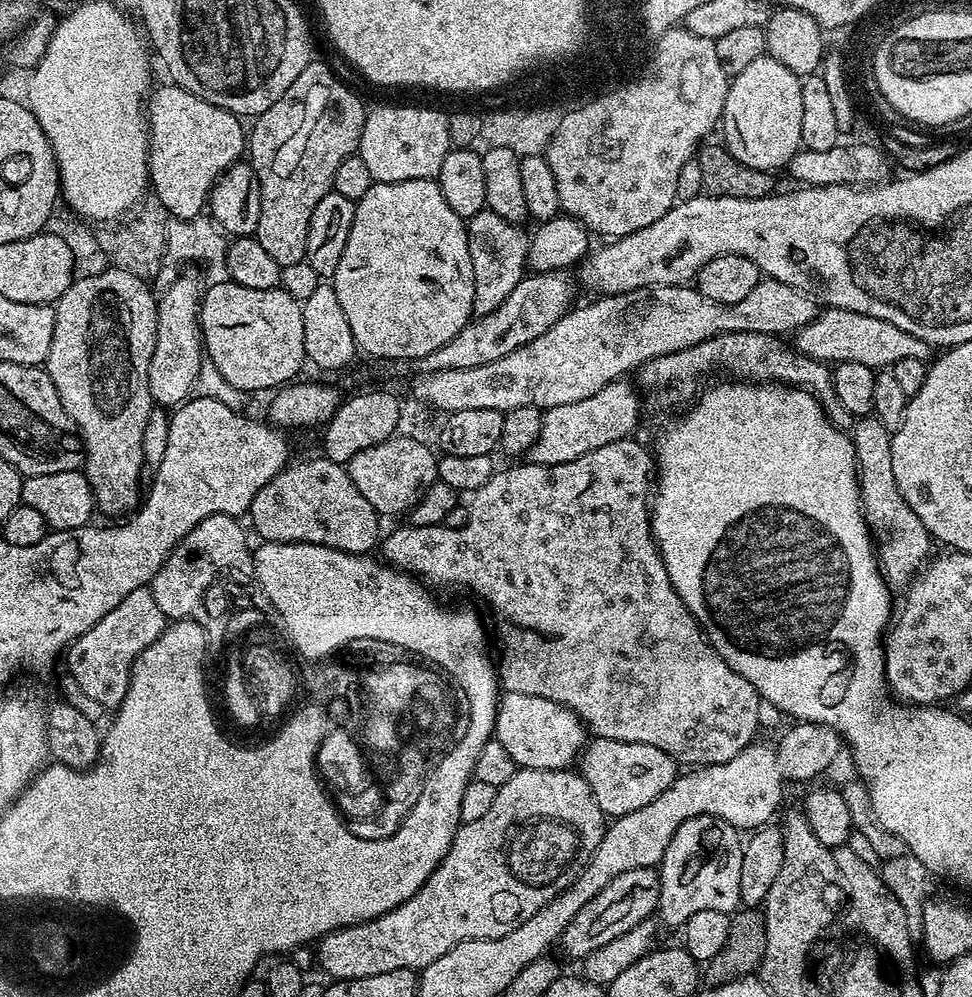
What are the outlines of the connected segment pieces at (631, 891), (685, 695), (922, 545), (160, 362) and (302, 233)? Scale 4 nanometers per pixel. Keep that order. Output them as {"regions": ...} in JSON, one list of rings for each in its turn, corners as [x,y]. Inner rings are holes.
{"regions":[[[[639,868],[626,870],[626,874],[618,874],[607,886],[602,886],[578,914],[574,914],[574,922],[566,926],[558,941],[559,947],[564,947],[564,952],[570,959],[583,962],[588,955],[598,946],[606,946],[618,938],[618,934],[626,934],[638,922],[649,919],[657,911],[660,903],[660,874],[656,868]]],[[[629,438],[629,439],[626,439],[626,440],[619,440],[619,441],[618,441],[618,442],[610,442],[610,446],[598,446],[598,450],[590,450],[590,454],[582,454],[582,458],[574,458],[574,462],[562,462],[562,463],[561,463],[561,464],[533,464],[533,463],[531,463],[531,462],[525,462],[525,464],[518,464],[518,463],[522,463],[522,462],[516,462],[516,463],[513,463],[513,464],[516,464],[516,465],[514,465],[514,466],[513,466],[513,468],[504,468],[504,469],[502,469],[502,470],[501,470],[501,472],[500,472],[500,469],[499,469],[499,470],[496,470],[496,471],[493,471],[493,473],[492,473],[492,477],[491,477],[491,478],[490,478],[490,482],[486,482],[486,486],[482,486],[482,487],[481,487],[481,488],[480,488],[480,489],[478,489],[478,490],[477,490],[477,492],[475,492],[475,493],[474,493],[474,495],[473,495],[473,496],[472,496],[472,497],[471,497],[471,500],[470,500],[470,511],[469,511],[469,514],[468,514],[468,521],[467,521],[467,522],[466,522],[466,526],[462,526],[462,527],[461,527],[461,528],[451,528],[451,527],[450,527],[450,525],[448,525],[448,524],[445,524],[445,523],[442,523],[442,524],[435,524],[435,525],[434,525],[434,526],[414,526],[414,525],[413,525],[413,524],[409,524],[409,523],[405,523],[405,524],[404,524],[404,525],[403,525],[403,527],[404,527],[404,528],[396,528],[396,529],[394,529],[394,530],[393,530],[393,532],[392,532],[392,533],[390,533],[390,534],[389,534],[389,536],[388,536],[388,533],[387,533],[387,535],[385,535],[385,536],[384,536],[384,537],[383,537],[383,540],[382,540],[382,549],[383,549],[383,548],[384,548],[384,553],[382,553],[382,556],[383,556],[383,559],[384,559],[384,560],[385,560],[385,561],[387,561],[387,563],[389,563],[389,564],[391,564],[391,565],[393,565],[393,566],[395,566],[395,567],[397,567],[397,568],[399,568],[399,569],[401,569],[401,570],[407,570],[407,571],[409,571],[409,572],[411,572],[411,573],[413,573],[413,574],[419,574],[419,575],[420,575],[420,576],[421,576],[421,577],[423,577],[423,579],[424,579],[424,580],[425,580],[425,581],[428,581],[428,580],[433,580],[433,582],[434,582],[434,583],[436,583],[436,584],[457,584],[457,586],[458,586],[458,587],[460,587],[460,588],[472,588],[472,592],[473,592],[473,594],[474,594],[474,595],[476,595],[476,596],[477,596],[477,598],[478,598],[478,599],[480,599],[480,600],[485,600],[485,602],[486,602],[486,603],[488,603],[488,608],[489,608],[489,610],[490,610],[490,611],[492,611],[492,616],[493,616],[493,618],[494,618],[494,619],[496,619],[496,636],[497,636],[497,638],[498,638],[498,639],[500,639],[500,660],[499,660],[499,656],[498,656],[498,679],[499,679],[499,681],[500,681],[500,687],[501,687],[501,689],[503,689],[503,691],[504,691],[504,692],[513,692],[513,693],[514,693],[514,694],[534,694],[534,695],[535,695],[535,696],[537,696],[537,697],[538,697],[538,698],[550,698],[550,700],[551,700],[551,701],[552,701],[552,702],[558,702],[558,703],[559,703],[559,704],[564,704],[564,705],[565,705],[565,706],[566,706],[566,707],[567,707],[567,708],[569,708],[569,709],[570,709],[570,710],[574,710],[574,714],[578,714],[578,715],[579,715],[579,716],[580,716],[580,720],[581,720],[581,721],[582,721],[582,723],[583,723],[583,724],[584,724],[584,727],[585,727],[585,729],[587,729],[587,731],[588,731],[588,732],[589,732],[589,733],[591,733],[591,735],[592,735],[592,736],[593,736],[593,737],[597,737],[597,736],[601,736],[601,737],[602,737],[602,738],[610,738],[610,739],[611,739],[611,740],[617,740],[617,741],[618,741],[618,742],[646,742],[646,746],[658,746],[658,750],[666,750],[666,754],[670,754],[670,758],[674,758],[674,759],[675,759],[675,760],[676,760],[676,763],[677,763],[677,765],[680,765],[680,766],[703,766],[703,765],[706,765],[706,764],[717,764],[717,763],[718,763],[718,762],[730,762],[730,758],[734,758],[734,757],[735,757],[735,756],[736,756],[736,755],[737,755],[737,754],[739,754],[739,753],[740,753],[740,752],[741,752],[741,750],[743,750],[743,748],[744,748],[744,747],[746,747],[746,745],[747,745],[747,744],[750,744],[750,743],[753,743],[753,741],[755,741],[755,740],[756,740],[756,739],[757,739],[757,736],[756,736],[756,727],[758,727],[758,726],[759,726],[759,724],[760,724],[760,707],[762,707],[762,701],[761,701],[761,699],[760,699],[760,695],[759,695],[759,694],[757,694],[757,692],[756,692],[756,691],[755,691],[755,690],[754,690],[754,686],[753,686],[753,685],[752,685],[752,683],[750,683],[750,682],[749,682],[749,681],[748,681],[748,680],[747,680],[747,679],[746,679],[746,678],[742,678],[742,674],[738,674],[738,673],[737,673],[737,672],[736,672],[736,671],[734,671],[734,669],[733,669],[733,668],[732,668],[732,667],[731,667],[731,666],[730,666],[730,665],[728,665],[728,663],[726,663],[726,662],[725,662],[725,660],[724,660],[724,659],[722,659],[722,658],[721,658],[721,656],[720,656],[720,655],[719,655],[719,654],[717,654],[717,653],[716,653],[716,651],[715,651],[715,650],[713,650],[713,649],[712,649],[712,648],[711,648],[711,647],[710,647],[710,646],[709,646],[709,645],[708,645],[708,642],[707,642],[707,640],[705,640],[705,639],[704,639],[704,632],[703,632],[703,631],[702,631],[702,630],[701,630],[701,628],[700,628],[700,624],[699,624],[699,623],[697,623],[697,621],[696,621],[696,620],[695,620],[695,619],[693,619],[693,617],[692,617],[692,615],[691,615],[691,614],[690,614],[690,612],[689,612],[689,611],[688,611],[688,610],[686,610],[686,606],[685,606],[685,605],[684,605],[684,603],[683,603],[683,602],[682,602],[682,600],[681,600],[681,599],[680,599],[680,598],[678,598],[678,594],[677,594],[677,593],[676,593],[676,591],[675,591],[675,590],[674,590],[674,586],[673,586],[673,585],[672,585],[672,583],[671,583],[671,582],[670,582],[670,574],[666,574],[666,566],[665,566],[665,565],[664,565],[664,563],[663,563],[663,562],[662,562],[662,558],[661,558],[661,557],[660,557],[660,550],[659,550],[659,548],[657,548],[657,547],[656,547],[656,539],[655,539],[655,538],[654,538],[654,537],[652,537],[652,522],[651,522],[651,519],[650,519],[650,493],[651,493],[651,492],[652,492],[652,491],[653,491],[653,488],[654,488],[654,456],[653,456],[653,453],[652,453],[652,452],[651,452],[651,451],[649,451],[649,449],[648,449],[648,452],[647,452],[647,450],[646,450],[646,449],[644,449],[644,448],[643,448],[643,446],[642,446],[642,445],[640,445],[640,444],[639,444],[639,442],[638,442],[638,441],[636,441],[636,438]]],[[[860,418],[855,421],[850,435],[856,451],[856,470],[860,481],[861,494],[860,507],[864,510],[864,520],[868,524],[868,531],[872,533],[876,559],[880,561],[880,570],[884,573],[885,581],[893,589],[900,587],[900,589],[903,589],[911,584],[912,577],[924,567],[933,551],[931,548],[934,547],[934,541],[929,536],[926,526],[922,526],[922,518],[918,518],[918,514],[914,514],[914,510],[904,501],[898,486],[894,482],[894,470],[890,466],[892,437],[889,428],[882,426],[882,422],[878,419]]],[[[180,274],[172,285],[162,292],[156,305],[156,345],[154,346],[154,358],[150,358],[150,374],[148,385],[153,401],[165,409],[172,410],[189,399],[194,378],[198,375],[200,360],[206,355],[200,334],[200,298],[202,284],[199,284],[192,276]]],[[[313,62],[306,66],[306,70],[302,70],[302,74],[298,74],[298,78],[294,78],[290,90],[286,90],[286,94],[282,94],[282,98],[278,98],[278,102],[274,102],[274,106],[270,106],[270,110],[255,117],[253,124],[256,125],[250,128],[246,136],[246,156],[260,183],[260,213],[255,238],[258,242],[262,242],[262,247],[270,253],[270,258],[274,258],[274,262],[278,262],[281,268],[294,266],[294,262],[302,262],[306,259],[306,234],[310,234],[310,217],[314,215],[314,206],[318,206],[318,202],[322,202],[322,198],[326,198],[326,194],[332,191],[334,174],[338,171],[338,162],[342,162],[342,158],[347,156],[357,155],[365,115],[366,107],[364,108],[363,102],[338,77],[332,76],[331,70],[326,65]]]]}

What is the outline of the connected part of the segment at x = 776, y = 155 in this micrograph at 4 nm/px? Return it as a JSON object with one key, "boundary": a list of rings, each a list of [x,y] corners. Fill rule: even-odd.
{"boundary":[[[773,56],[754,58],[746,70],[731,77],[722,117],[723,147],[739,164],[772,172],[783,169],[801,151],[802,80]]]}

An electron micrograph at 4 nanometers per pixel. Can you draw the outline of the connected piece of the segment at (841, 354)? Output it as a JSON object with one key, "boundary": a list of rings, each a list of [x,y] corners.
{"boundary":[[[831,306],[825,307],[807,326],[795,333],[795,351],[815,360],[831,362],[862,362],[862,366],[873,370],[888,370],[894,362],[902,358],[929,359],[930,345],[906,330],[898,330],[894,322],[882,322],[882,318],[870,318],[870,314],[858,314],[854,310],[842,310]]]}

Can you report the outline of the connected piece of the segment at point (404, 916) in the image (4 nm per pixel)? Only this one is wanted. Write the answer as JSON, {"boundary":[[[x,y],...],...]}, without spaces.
{"boundary":[[[517,767],[514,778],[510,778],[510,782],[506,782],[501,788],[496,789],[494,803],[490,806],[490,810],[486,810],[485,816],[476,819],[475,822],[461,824],[454,834],[454,842],[450,846],[446,858],[442,858],[442,862],[434,870],[434,874],[430,874],[430,878],[418,890],[418,894],[414,894],[414,898],[402,902],[402,906],[398,906],[378,918],[367,920],[364,924],[352,924],[348,928],[340,928],[337,932],[325,936],[323,940],[319,941],[318,947],[315,949],[315,963],[318,968],[320,964],[321,970],[326,975],[332,976],[328,978],[333,981],[370,978],[374,974],[386,974],[390,970],[402,970],[403,968],[423,970],[426,966],[430,966],[430,962],[442,958],[442,954],[449,952],[455,944],[461,944],[467,940],[502,938],[514,929],[520,928],[522,922],[526,922],[526,918],[531,918],[538,910],[542,910],[542,906],[546,906],[546,902],[550,902],[555,896],[562,894],[562,890],[566,890],[580,877],[581,870],[590,862],[594,850],[598,850],[598,842],[602,842],[605,827],[604,812],[598,806],[598,802],[594,802],[594,794],[579,771],[562,768],[542,770],[541,768]]]}

